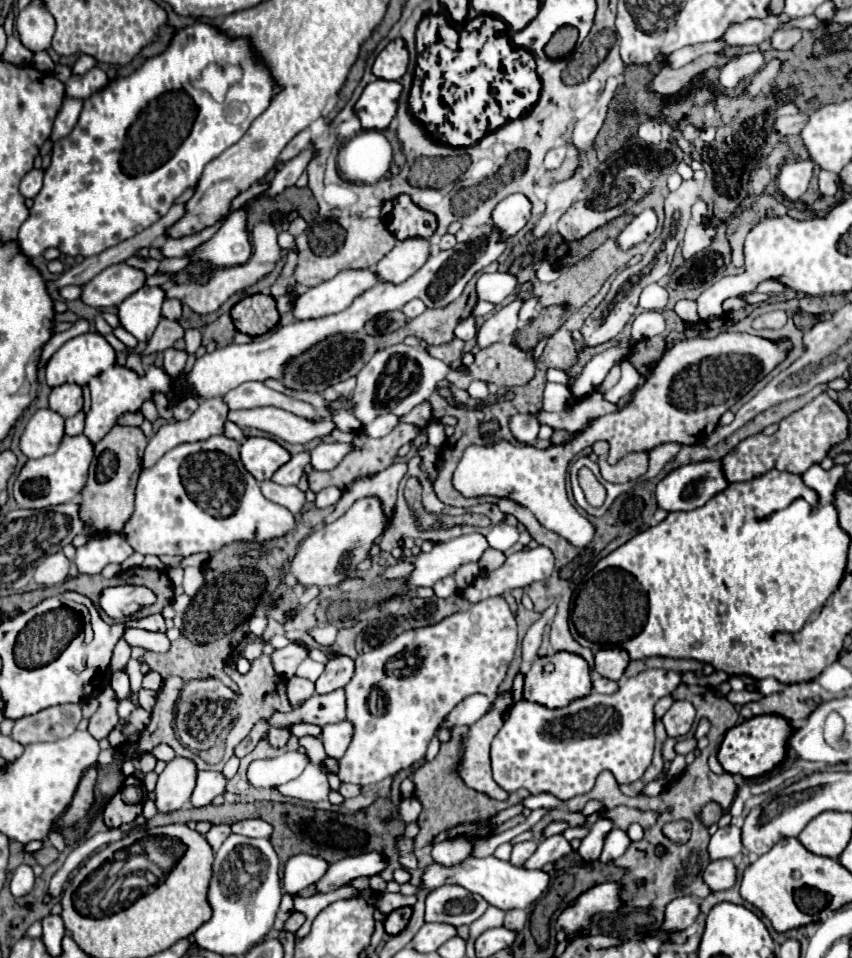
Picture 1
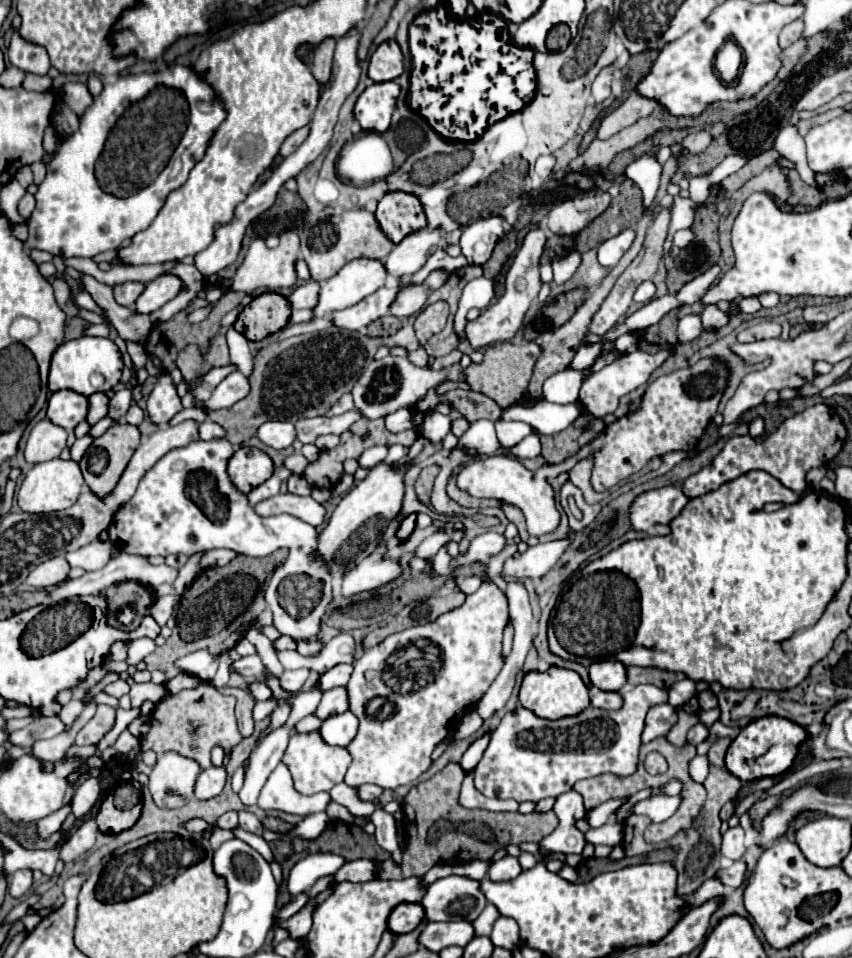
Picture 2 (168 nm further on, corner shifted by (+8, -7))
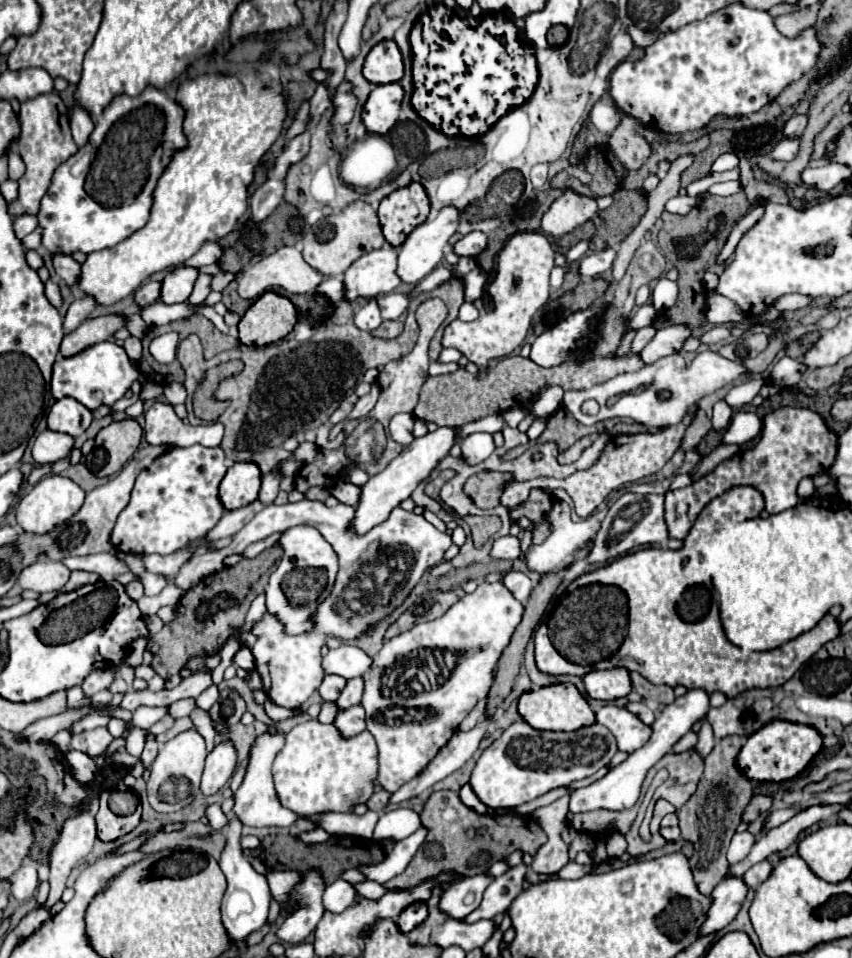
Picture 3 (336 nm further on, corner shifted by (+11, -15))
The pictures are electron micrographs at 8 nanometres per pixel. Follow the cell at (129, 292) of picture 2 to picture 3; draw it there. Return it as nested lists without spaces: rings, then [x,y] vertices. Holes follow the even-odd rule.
[[[147,281],[135,291],[135,301],[139,305],[151,305],[161,295],[161,281]]]

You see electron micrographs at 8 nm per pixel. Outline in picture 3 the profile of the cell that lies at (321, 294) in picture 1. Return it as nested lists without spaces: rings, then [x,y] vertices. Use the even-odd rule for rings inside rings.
[[[389,245],[365,253],[345,271],[345,299],[391,293],[399,285],[401,279],[397,279],[397,249]]]

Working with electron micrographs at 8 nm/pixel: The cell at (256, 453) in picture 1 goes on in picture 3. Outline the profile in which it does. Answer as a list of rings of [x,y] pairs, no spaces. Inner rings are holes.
[[[235,463],[227,469],[221,485],[219,499],[227,511],[245,507],[257,499],[261,487],[261,473],[255,463]]]

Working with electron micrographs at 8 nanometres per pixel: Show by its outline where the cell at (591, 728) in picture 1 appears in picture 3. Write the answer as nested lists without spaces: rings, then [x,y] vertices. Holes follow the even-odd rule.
[[[523,719],[509,725],[499,739],[489,745],[471,775],[471,787],[491,809],[513,809],[529,803],[543,793],[595,775],[617,753],[611,731],[599,723],[571,733],[537,731]]]

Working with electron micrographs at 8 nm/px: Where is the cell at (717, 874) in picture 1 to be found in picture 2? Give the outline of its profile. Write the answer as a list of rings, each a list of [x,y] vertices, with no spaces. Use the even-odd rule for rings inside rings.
[[[740,859],[740,861],[734,861],[730,867],[720,867],[716,877],[722,881],[722,885],[736,889],[742,885],[744,873],[746,873],[746,863]]]

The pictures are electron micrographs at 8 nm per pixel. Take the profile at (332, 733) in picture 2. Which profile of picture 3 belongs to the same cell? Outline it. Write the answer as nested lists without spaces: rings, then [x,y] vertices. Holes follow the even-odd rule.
[[[353,705],[345,711],[339,711],[335,725],[345,737],[353,737],[361,733],[365,729],[365,709],[361,705]]]

